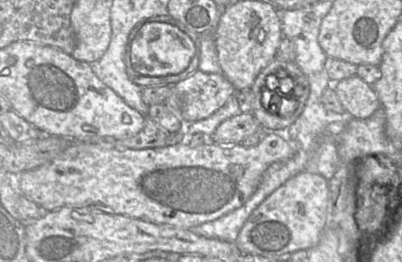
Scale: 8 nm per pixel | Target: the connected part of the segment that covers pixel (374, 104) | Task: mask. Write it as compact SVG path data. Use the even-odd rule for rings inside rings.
M357 75L332 84L347 115L357 118L369 118L380 107L379 98L373 86Z

